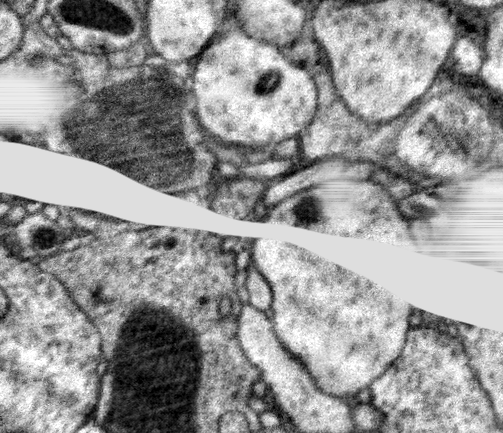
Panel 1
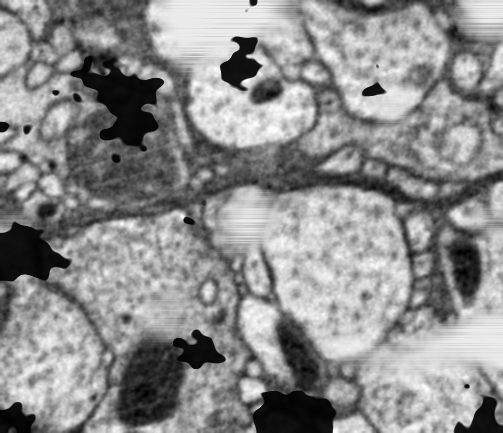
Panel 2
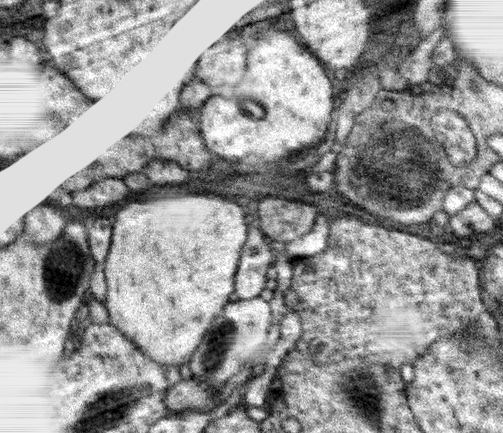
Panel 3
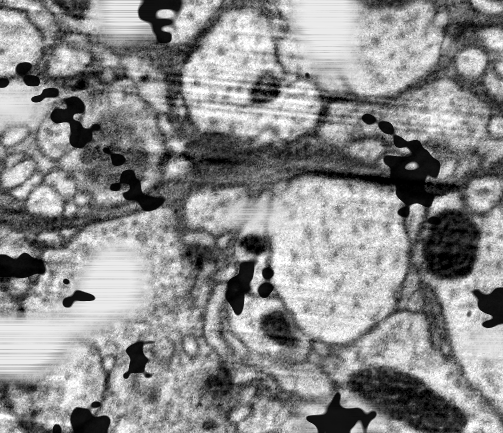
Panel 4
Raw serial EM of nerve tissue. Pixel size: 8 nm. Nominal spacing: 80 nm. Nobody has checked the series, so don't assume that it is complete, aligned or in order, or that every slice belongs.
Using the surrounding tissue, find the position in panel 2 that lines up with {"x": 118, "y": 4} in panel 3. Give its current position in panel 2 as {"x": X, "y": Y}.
{"x": 374, "y": 16}

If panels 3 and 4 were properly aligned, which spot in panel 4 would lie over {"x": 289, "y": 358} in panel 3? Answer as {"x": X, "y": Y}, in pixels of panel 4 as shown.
{"x": 216, "y": 355}

